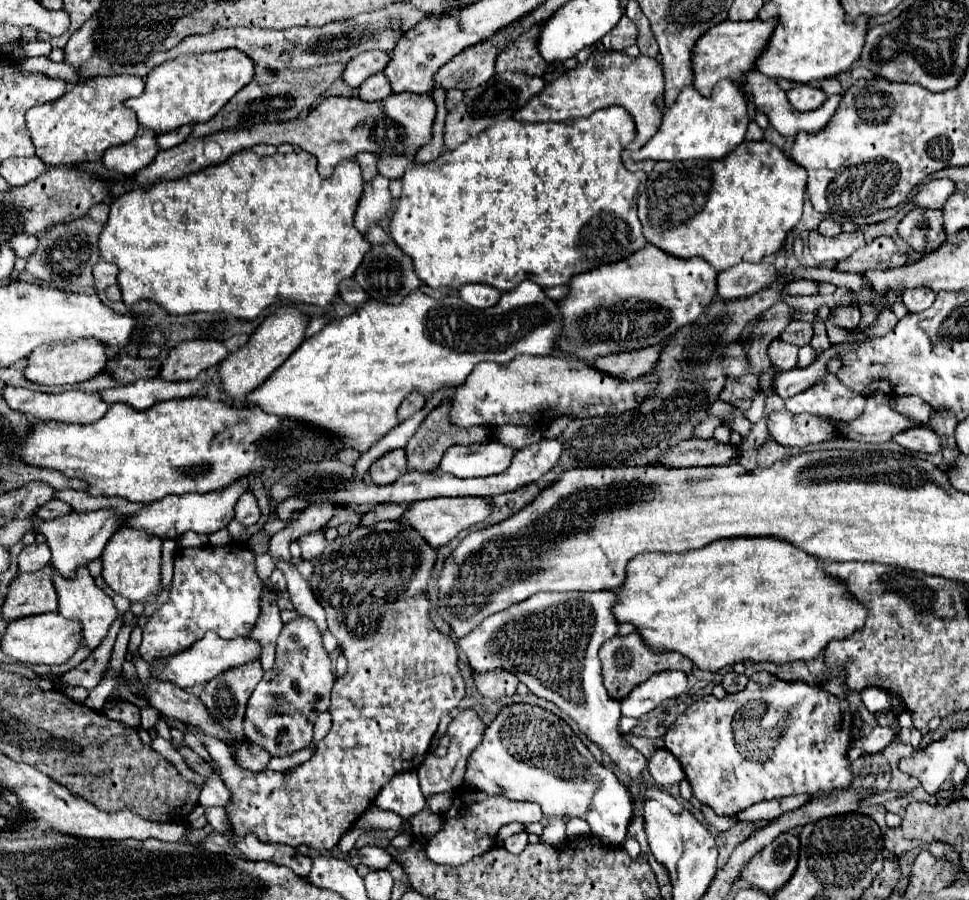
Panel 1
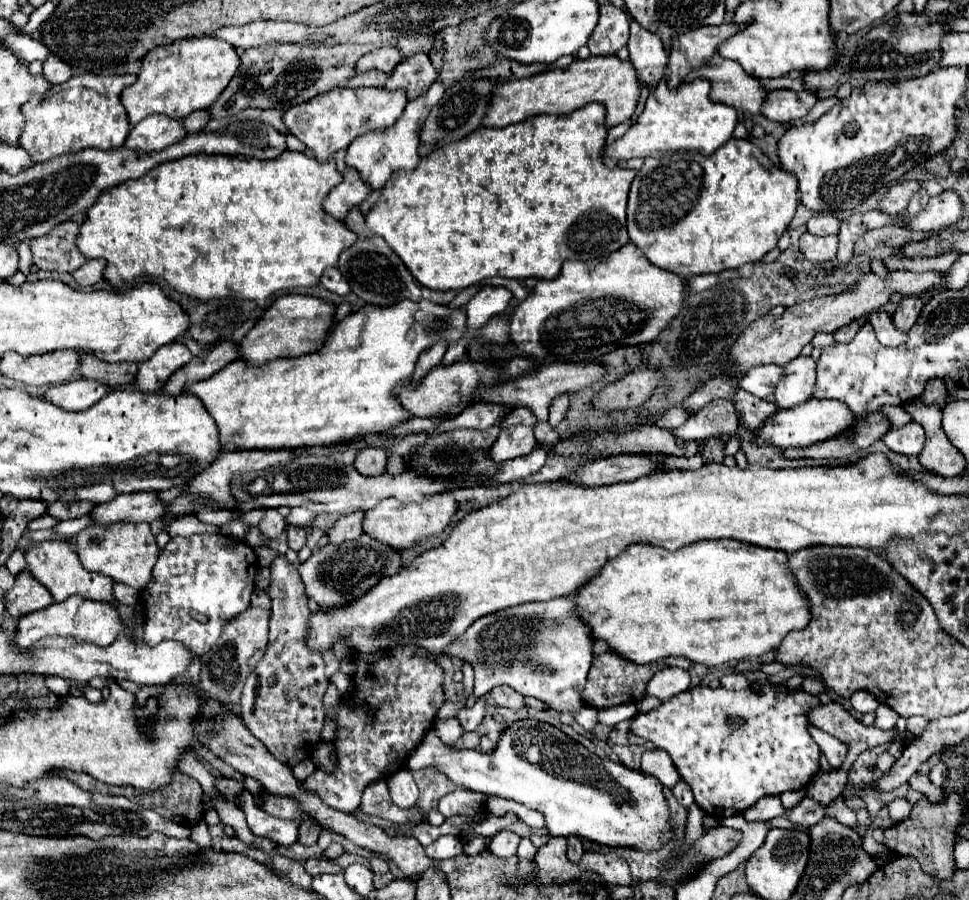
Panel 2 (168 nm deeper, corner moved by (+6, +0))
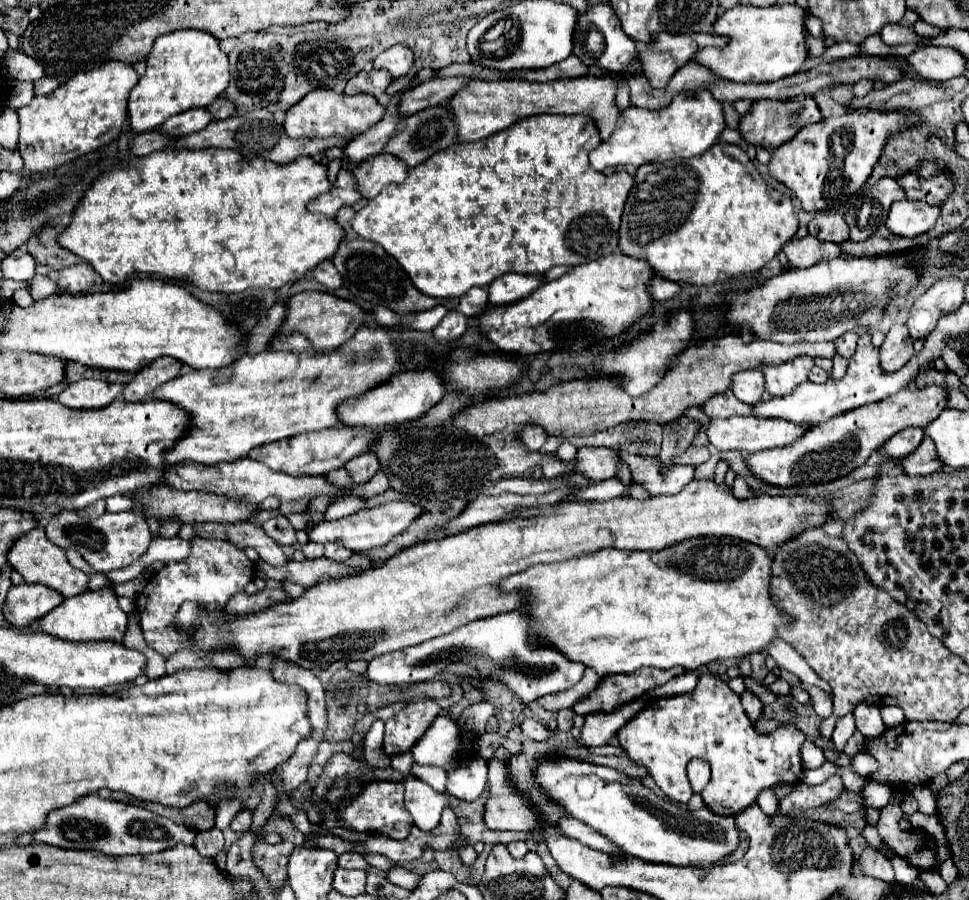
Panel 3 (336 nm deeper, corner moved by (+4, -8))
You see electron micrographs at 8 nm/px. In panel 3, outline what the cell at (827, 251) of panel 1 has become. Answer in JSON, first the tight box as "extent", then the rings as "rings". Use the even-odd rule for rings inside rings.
{"extent":[782,236,842,268],"rings":[[[814,236],[804,238],[792,238],[782,246],[782,252],[786,254],[792,268],[810,268],[812,264],[818,264],[820,260],[836,258],[840,256],[842,248],[834,242],[824,242]]]}

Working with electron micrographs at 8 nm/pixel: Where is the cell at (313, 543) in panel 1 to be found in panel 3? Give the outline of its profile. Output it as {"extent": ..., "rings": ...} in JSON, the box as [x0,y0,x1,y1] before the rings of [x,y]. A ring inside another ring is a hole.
{"extent":[262,516,296,546],"rings":[[[278,516],[278,518],[270,518],[266,522],[262,522],[264,532],[268,532],[270,538],[274,538],[280,544],[292,546],[292,542],[296,540],[296,530],[290,526],[290,522],[286,520],[286,516]]]}

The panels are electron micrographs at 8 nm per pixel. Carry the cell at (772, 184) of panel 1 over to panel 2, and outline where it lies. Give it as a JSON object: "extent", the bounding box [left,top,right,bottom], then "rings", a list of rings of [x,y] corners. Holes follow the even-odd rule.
{"extent":[628,138,798,278],"rings":[[[732,138],[710,156],[676,152],[666,158],[646,158],[628,196],[628,234],[646,258],[682,278],[736,270],[748,262],[760,262],[776,248],[778,238],[794,218],[798,204],[798,180],[784,172],[750,140]]]}

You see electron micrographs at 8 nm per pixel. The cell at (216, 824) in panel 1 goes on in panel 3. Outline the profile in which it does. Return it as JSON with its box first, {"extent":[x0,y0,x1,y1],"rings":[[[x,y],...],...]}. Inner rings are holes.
{"extent":[338,852,370,870],"rings":[[[346,852],[344,856],[340,856],[338,860],[340,866],[346,866],[346,868],[358,868],[358,870],[370,870],[370,864],[366,862],[366,858],[362,856],[356,856],[352,852]]]}

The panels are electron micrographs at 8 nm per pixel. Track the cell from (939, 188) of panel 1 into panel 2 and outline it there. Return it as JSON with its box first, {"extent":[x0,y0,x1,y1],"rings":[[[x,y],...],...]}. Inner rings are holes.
{"extent":[880,180,920,214],"rings":[[[912,180],[912,182],[898,182],[894,184],[884,200],[880,202],[880,208],[888,214],[904,214],[906,212],[906,206],[908,206],[908,200],[920,190],[920,182]]]}

